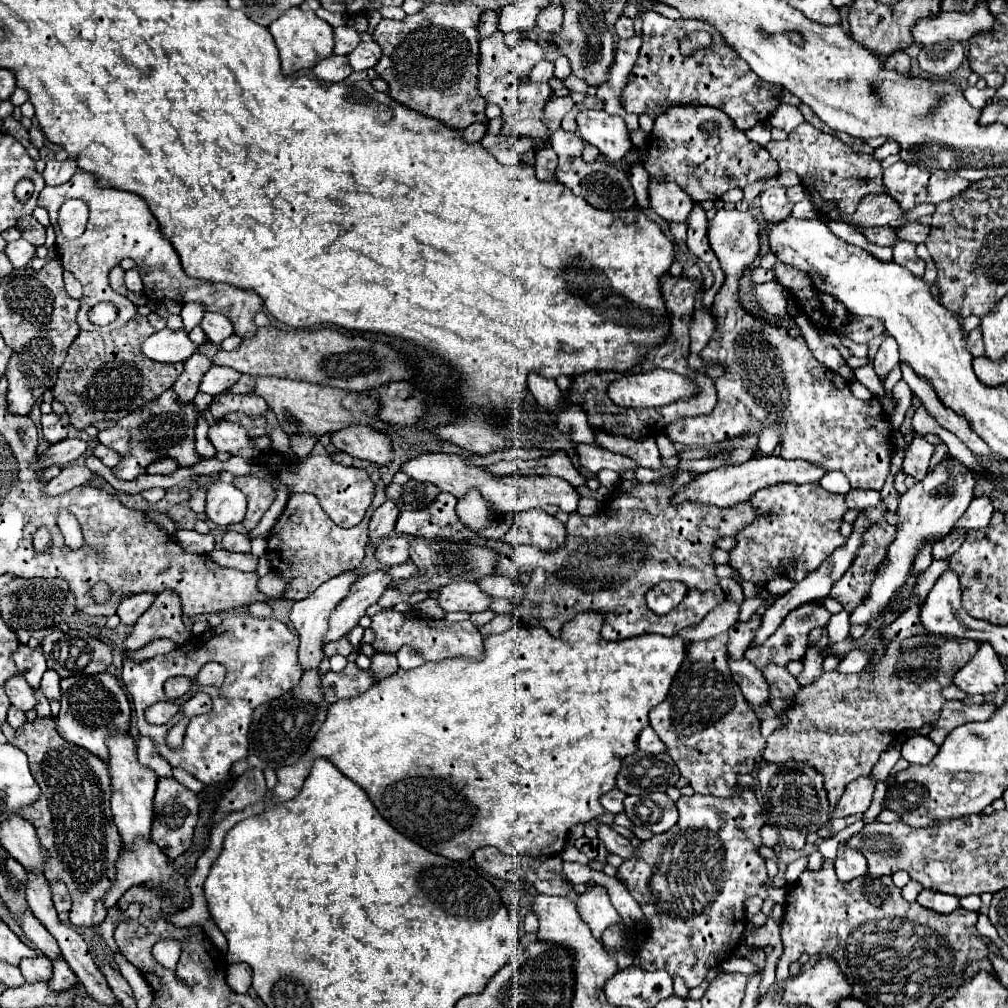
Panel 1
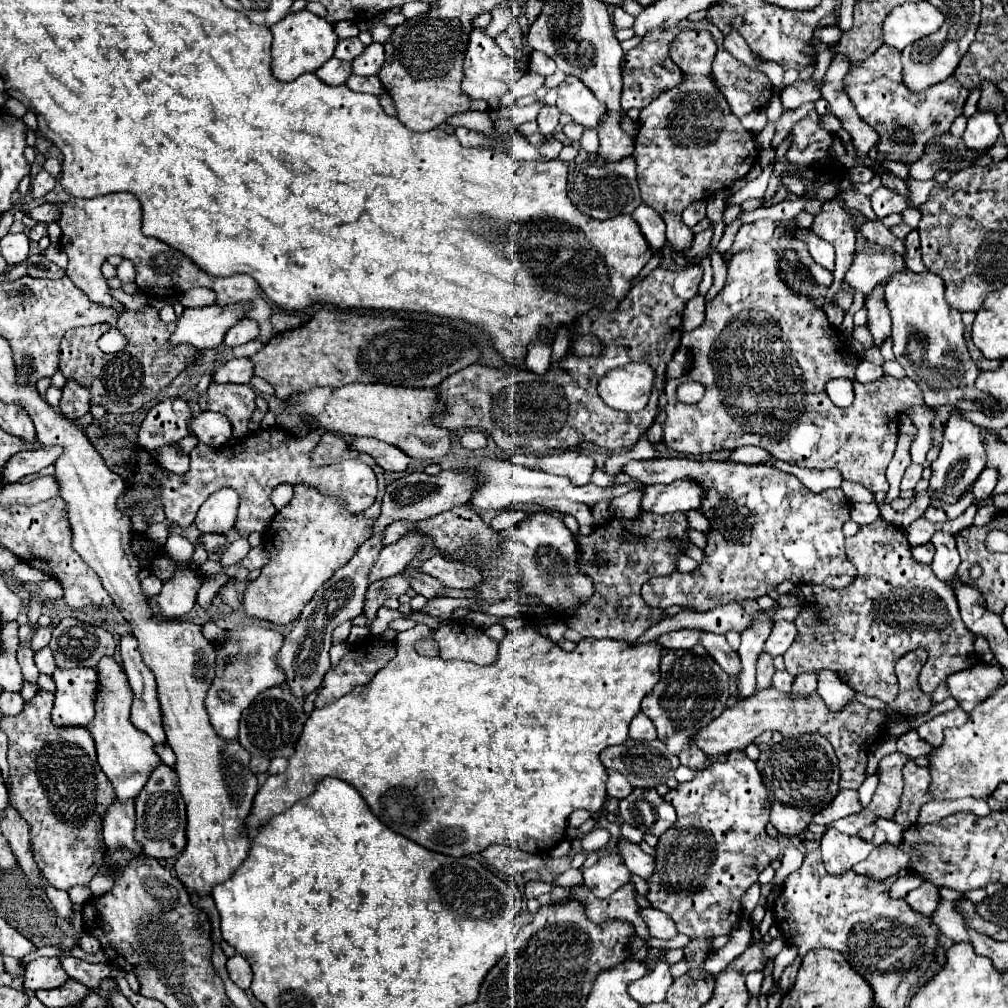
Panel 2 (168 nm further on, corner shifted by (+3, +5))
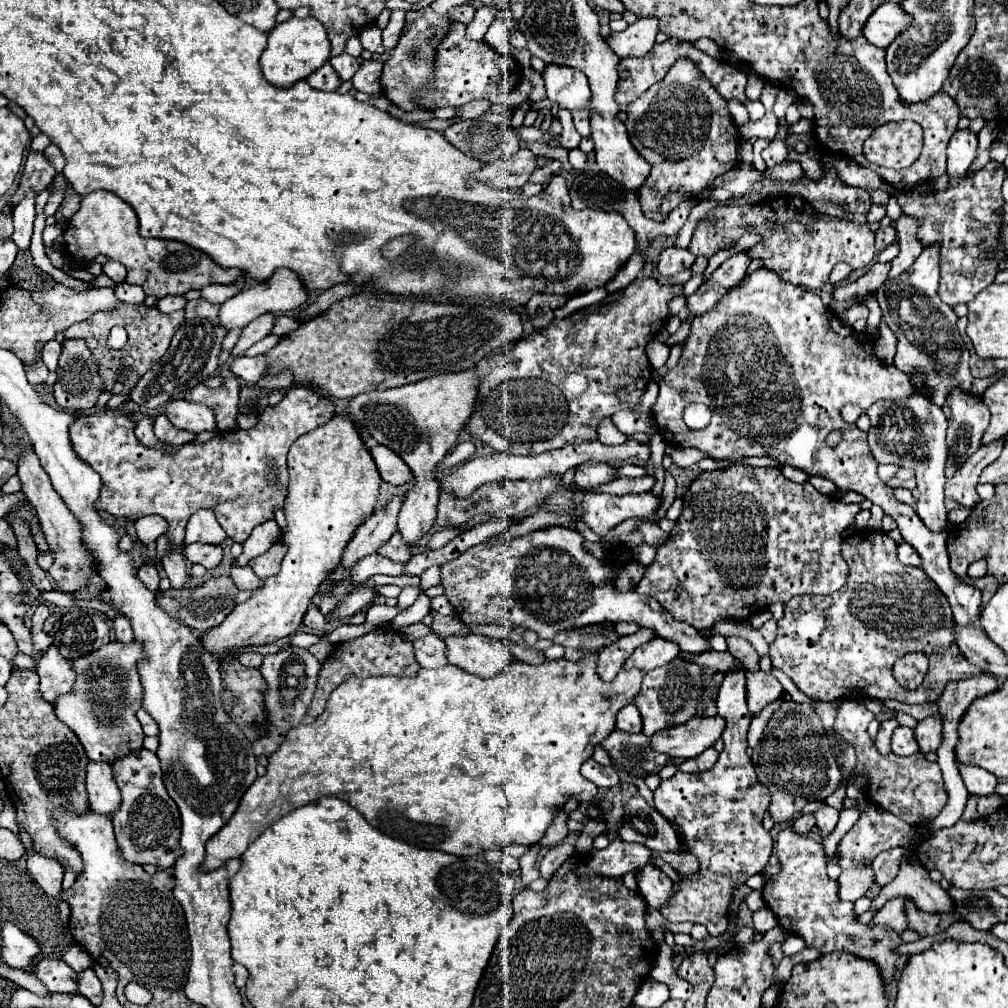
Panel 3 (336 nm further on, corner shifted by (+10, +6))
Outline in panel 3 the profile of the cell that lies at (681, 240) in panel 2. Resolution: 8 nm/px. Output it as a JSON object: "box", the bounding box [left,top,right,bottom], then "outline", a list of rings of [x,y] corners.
{"box":[657,247,695,277],"outline":[[[667,247],[657,263],[657,269],[663,277],[673,277],[679,271],[685,271],[693,265],[695,257],[691,257],[691,253],[687,253],[687,249],[679,249],[679,247]]]}

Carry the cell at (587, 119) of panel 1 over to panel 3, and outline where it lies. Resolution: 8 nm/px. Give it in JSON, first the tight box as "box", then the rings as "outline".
{"box":[541,65,591,111],"outline":[[[545,65],[545,71],[541,73],[545,87],[547,87],[547,97],[557,101],[561,107],[573,111],[581,109],[587,105],[591,91],[587,77],[579,73],[577,69],[567,69],[565,65]]]}

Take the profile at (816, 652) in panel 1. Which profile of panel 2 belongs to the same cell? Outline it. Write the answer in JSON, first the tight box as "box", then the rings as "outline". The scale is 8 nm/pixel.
{"box":[772,672,796,692],"outline":[[[776,672],[774,674],[774,680],[772,680],[772,686],[776,688],[776,690],[782,690],[782,692],[790,692],[792,690],[792,686],[794,686],[794,680],[796,680],[796,676],[794,674],[790,674],[790,672]]]}

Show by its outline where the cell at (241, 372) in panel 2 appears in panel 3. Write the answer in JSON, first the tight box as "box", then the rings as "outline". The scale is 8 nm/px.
{"box":[231,355,267,383],"outline":[[[257,355],[257,357],[237,357],[231,363],[231,371],[241,377],[247,383],[257,383],[265,371],[267,371],[267,357],[265,355]]]}

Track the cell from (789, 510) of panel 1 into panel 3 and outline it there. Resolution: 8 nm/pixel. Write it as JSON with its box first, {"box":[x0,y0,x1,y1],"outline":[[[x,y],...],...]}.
{"box":[635,465,859,629],"outline":[[[733,465],[727,469],[719,469],[719,471],[705,471],[705,473],[701,473],[699,481],[693,481],[689,485],[687,493],[683,495],[681,517],[675,521],[675,527],[671,529],[669,539],[661,547],[657,547],[653,563],[645,567],[643,579],[635,585],[635,589],[637,589],[637,593],[655,597],[663,605],[663,609],[667,609],[677,621],[689,623],[695,629],[703,629],[717,621],[745,621],[759,609],[765,609],[773,603],[787,603],[795,595],[815,595],[815,593],[831,595],[837,589],[841,589],[843,583],[847,581],[847,563],[843,563],[843,557],[841,557],[841,541],[843,541],[841,533],[851,525],[857,511],[859,511],[859,505],[845,505],[845,503],[837,501],[835,497],[819,493],[809,483],[793,483],[779,469],[773,469],[773,467]]]}

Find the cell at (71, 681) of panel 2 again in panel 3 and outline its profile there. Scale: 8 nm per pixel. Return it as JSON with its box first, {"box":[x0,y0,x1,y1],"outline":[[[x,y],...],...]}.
{"box":[37,645,75,703],"outline":[[[51,645],[37,661],[37,673],[41,677],[41,695],[49,703],[55,703],[59,693],[69,693],[75,685],[75,673],[67,659],[61,657],[59,649]]]}

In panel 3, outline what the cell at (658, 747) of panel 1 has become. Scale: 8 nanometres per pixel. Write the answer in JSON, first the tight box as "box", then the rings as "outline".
{"box":[615,703,643,733],"outline":[[[633,703],[625,705],[625,707],[617,713],[615,719],[617,719],[617,729],[627,731],[627,733],[639,733],[641,727],[643,727],[641,713],[639,713],[639,709],[637,709]]]}

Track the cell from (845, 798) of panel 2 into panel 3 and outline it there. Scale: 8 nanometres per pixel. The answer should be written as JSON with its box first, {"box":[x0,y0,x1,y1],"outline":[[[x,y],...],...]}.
{"box":[793,813,815,835],"outline":[[[809,813],[809,815],[797,817],[797,819],[793,821],[793,831],[795,831],[797,835],[807,835],[807,833],[813,829],[813,825],[815,825],[815,817],[813,817],[813,813]]]}

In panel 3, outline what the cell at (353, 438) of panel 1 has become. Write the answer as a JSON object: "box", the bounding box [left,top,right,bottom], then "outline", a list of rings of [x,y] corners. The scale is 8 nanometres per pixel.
{"box":[371,445,413,485],"outline":[[[377,445],[371,449],[371,455],[379,467],[381,479],[391,483],[391,485],[405,485],[413,479],[411,469],[407,467],[407,463],[401,461],[399,455],[395,455],[391,449],[385,449],[383,445]]]}

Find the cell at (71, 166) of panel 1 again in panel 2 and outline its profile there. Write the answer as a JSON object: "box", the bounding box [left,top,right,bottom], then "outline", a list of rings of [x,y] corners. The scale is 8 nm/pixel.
{"box":[32,170,58,198],"outline":[[[40,170],[36,174],[36,178],[32,180],[32,196],[40,198],[40,196],[48,194],[56,186],[56,182],[58,182],[58,178],[52,176],[48,170]]]}

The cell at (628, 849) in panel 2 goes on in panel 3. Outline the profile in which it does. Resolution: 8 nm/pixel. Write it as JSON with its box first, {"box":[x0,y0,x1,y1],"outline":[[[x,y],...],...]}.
{"box":[635,865,673,909],"outline":[[[647,865],[647,869],[635,871],[637,875],[637,883],[639,883],[639,891],[645,895],[649,907],[653,909],[661,909],[663,905],[667,905],[667,901],[671,899],[671,891],[673,891],[673,881],[659,871],[653,865]]]}

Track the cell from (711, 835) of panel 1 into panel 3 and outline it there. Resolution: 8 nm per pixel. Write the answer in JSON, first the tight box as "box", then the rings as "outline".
{"box":[655,673,773,937],"outline":[[[727,673],[717,697],[719,715],[725,719],[723,741],[725,749],[719,761],[705,773],[681,773],[677,771],[671,779],[661,781],[655,791],[655,807],[663,817],[677,823],[683,831],[683,851],[691,851],[701,861],[697,875],[685,877],[671,901],[661,909],[669,921],[691,921],[701,923],[709,929],[709,935],[721,937],[729,925],[729,901],[733,889],[745,883],[751,875],[761,873],[773,851],[773,837],[761,825],[763,815],[771,803],[769,789],[757,779],[755,767],[747,755],[747,719],[743,673]]]}

